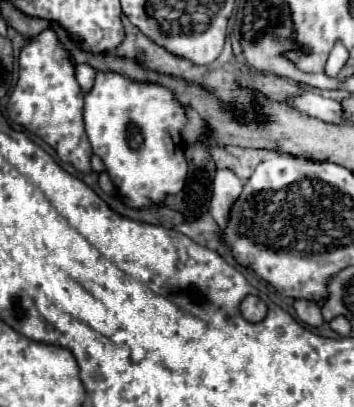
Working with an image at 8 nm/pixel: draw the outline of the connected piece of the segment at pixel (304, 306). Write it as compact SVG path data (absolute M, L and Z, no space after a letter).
M297 299L293 307L295 307L297 317L299 317L303 323L307 323L307 325L311 325L311 327L319 327L319 325L323 323L323 319L321 319L321 309L319 309L319 305L317 305L315 301Z

